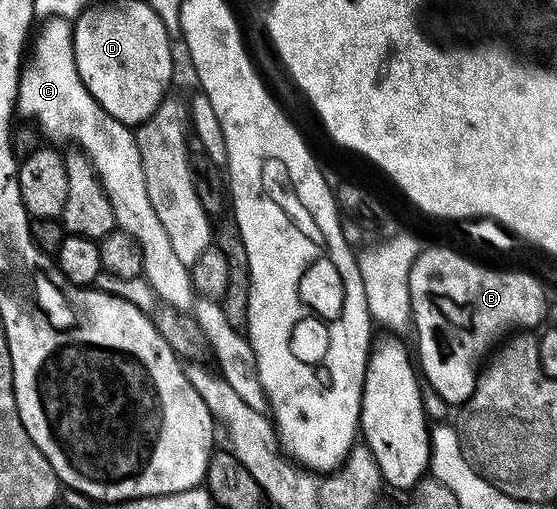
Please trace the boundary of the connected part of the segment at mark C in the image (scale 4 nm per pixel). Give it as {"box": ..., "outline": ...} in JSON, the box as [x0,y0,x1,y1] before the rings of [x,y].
{"box":[16,17,196,312],"outline":[[[49,17],[35,34],[30,52],[20,71],[16,88],[16,108],[21,118],[35,124],[45,138],[69,141],[69,146],[81,149],[90,159],[100,186],[114,207],[117,228],[128,233],[142,248],[143,277],[157,298],[176,310],[191,312],[196,302],[189,266],[182,264],[154,207],[146,195],[146,179],[142,175],[140,149],[133,130],[114,119],[86,91],[74,63],[72,42],[73,22],[64,17]]]}

